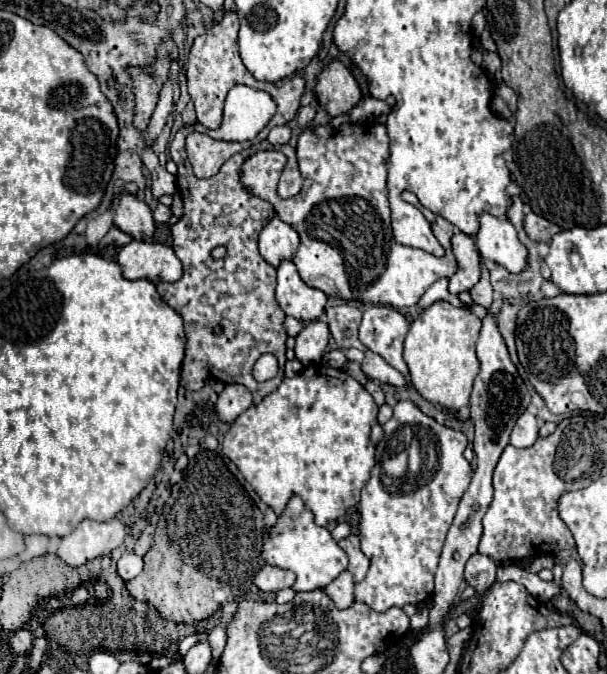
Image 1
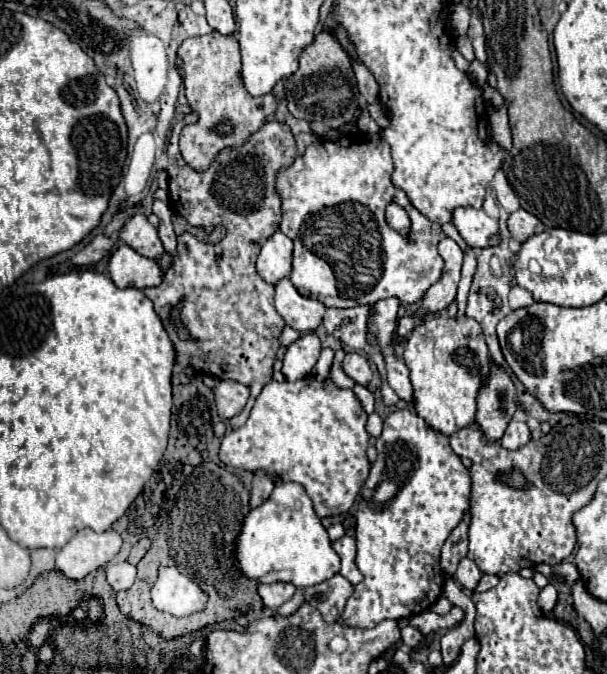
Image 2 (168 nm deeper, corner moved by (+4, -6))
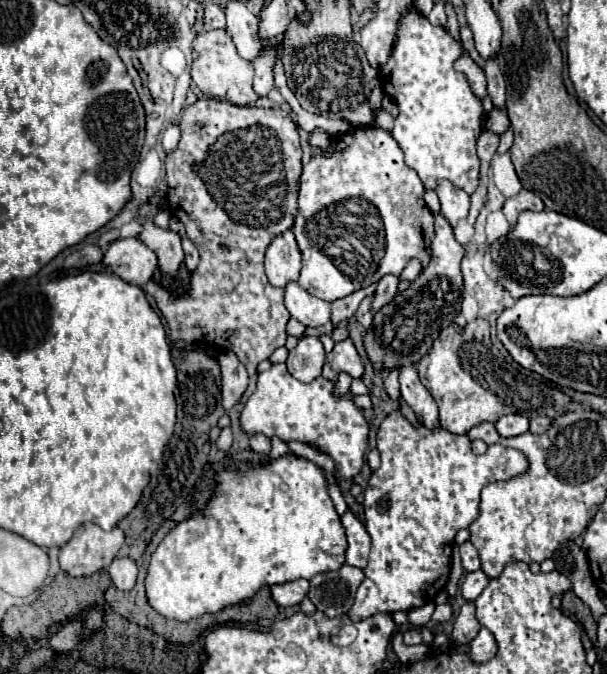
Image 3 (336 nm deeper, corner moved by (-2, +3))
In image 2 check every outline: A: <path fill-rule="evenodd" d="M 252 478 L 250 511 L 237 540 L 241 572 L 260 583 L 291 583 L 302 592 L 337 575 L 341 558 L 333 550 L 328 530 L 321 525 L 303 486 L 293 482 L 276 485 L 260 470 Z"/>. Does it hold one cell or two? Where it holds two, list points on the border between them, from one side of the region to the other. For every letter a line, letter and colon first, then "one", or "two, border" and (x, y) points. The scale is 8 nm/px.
A: two, border (275, 484), (267, 500), (254, 508), (250, 508)

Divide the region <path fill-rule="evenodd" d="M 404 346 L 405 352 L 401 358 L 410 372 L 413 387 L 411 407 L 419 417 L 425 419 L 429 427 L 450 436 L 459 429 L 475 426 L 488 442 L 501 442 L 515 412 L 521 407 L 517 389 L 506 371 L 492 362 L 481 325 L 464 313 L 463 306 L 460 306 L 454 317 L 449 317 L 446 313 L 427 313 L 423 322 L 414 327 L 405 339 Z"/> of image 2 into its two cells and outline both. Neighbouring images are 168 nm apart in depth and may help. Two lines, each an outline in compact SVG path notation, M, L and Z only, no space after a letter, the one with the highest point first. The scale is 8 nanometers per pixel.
M463 306L454 317L446 313L427 313L423 322L405 339L404 346L401 358L410 372L414 412L425 419L429 427L447 436L464 427L475 426L476 397L484 376L488 376L492 368L492 357L477 320L467 316Z
M492 362L491 372L489 372L488 376L484 376L482 380L480 392L478 392L476 397L476 405L475 427L484 434L484 439L488 442L501 442L515 412L521 406L518 400L515 382L495 362Z

